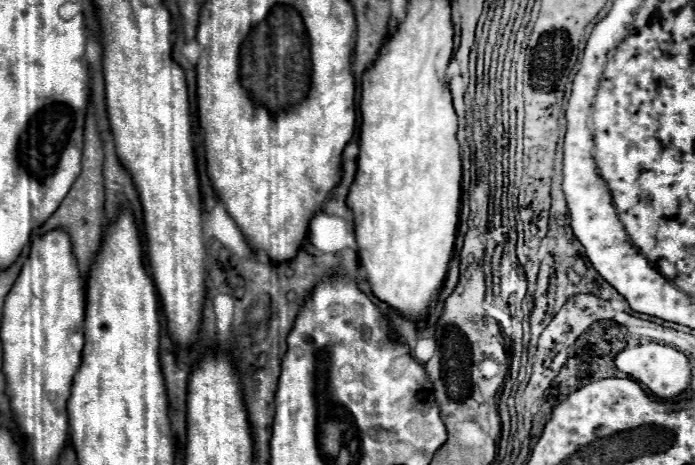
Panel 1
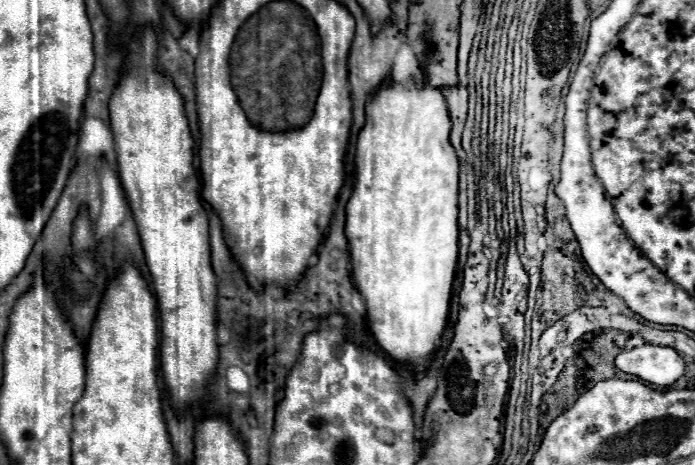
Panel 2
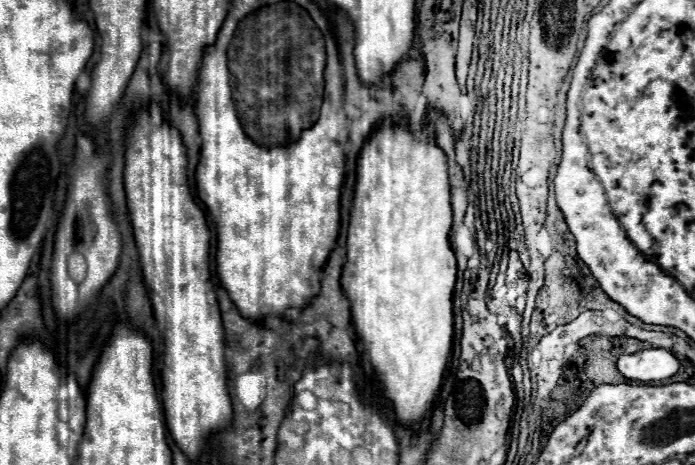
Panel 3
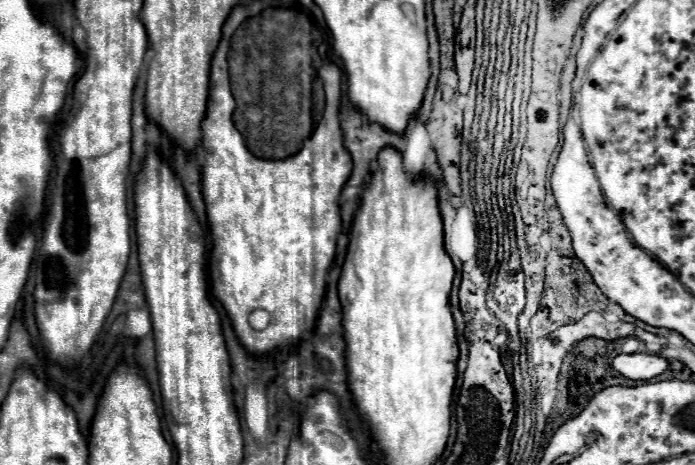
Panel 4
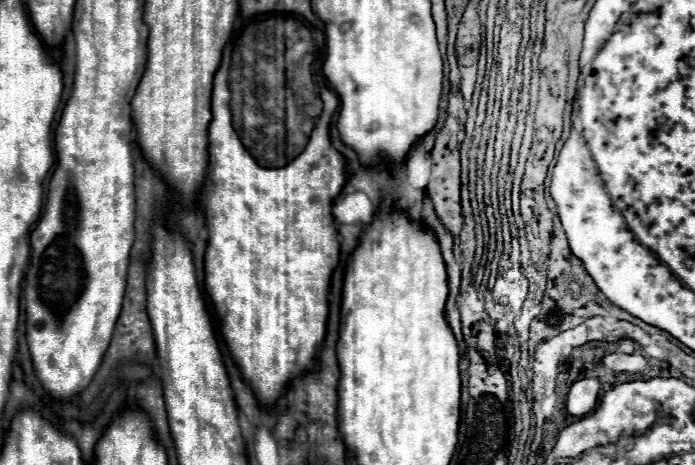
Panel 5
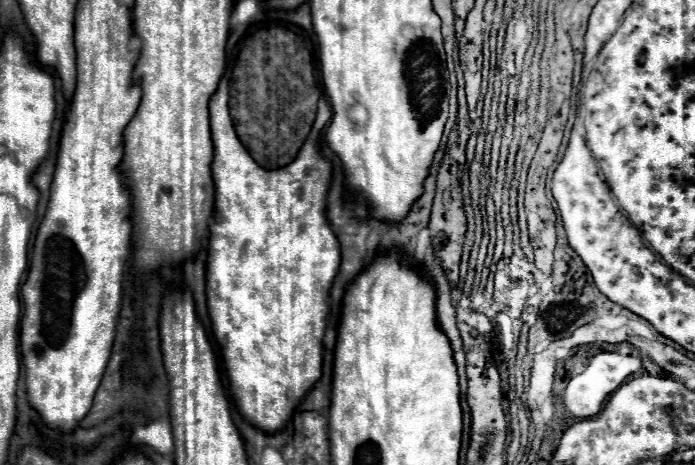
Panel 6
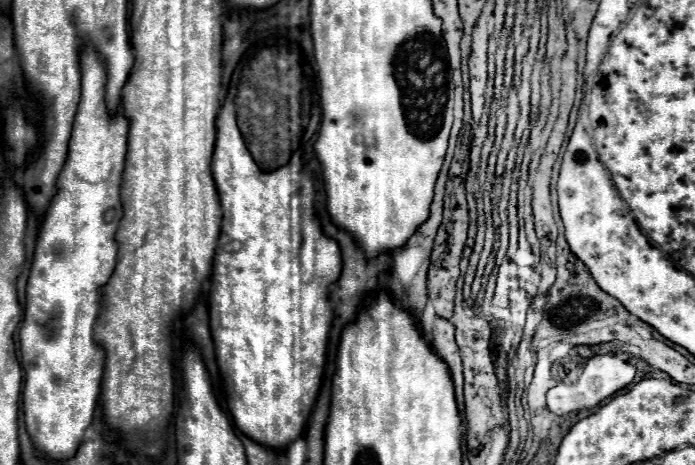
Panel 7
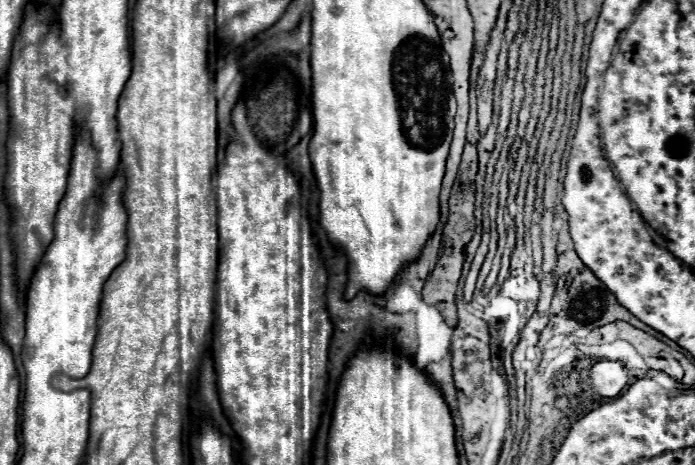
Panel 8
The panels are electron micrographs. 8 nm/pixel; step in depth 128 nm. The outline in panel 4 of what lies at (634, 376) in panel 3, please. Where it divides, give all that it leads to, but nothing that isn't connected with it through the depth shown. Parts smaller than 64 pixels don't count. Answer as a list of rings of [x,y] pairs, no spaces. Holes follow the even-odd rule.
[[[618,354],[614,358],[614,368],[626,378],[648,380],[662,374],[668,368],[668,362],[658,354]]]

